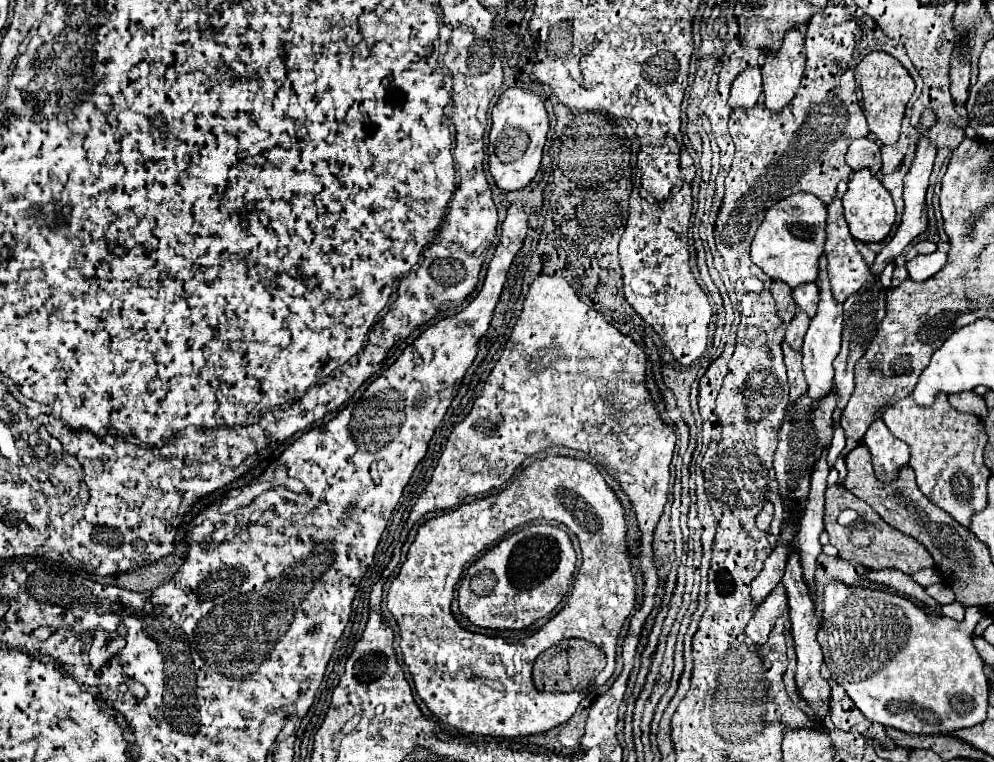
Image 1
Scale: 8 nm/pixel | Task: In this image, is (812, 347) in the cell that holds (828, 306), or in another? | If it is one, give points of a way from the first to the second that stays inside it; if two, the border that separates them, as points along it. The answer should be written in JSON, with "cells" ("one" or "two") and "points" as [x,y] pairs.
{"cells":"one","points":[[817,344]]}

